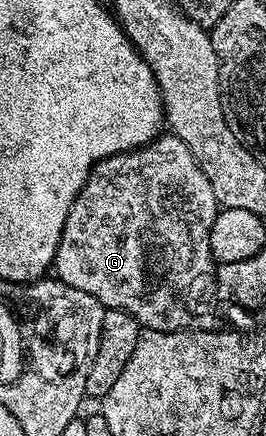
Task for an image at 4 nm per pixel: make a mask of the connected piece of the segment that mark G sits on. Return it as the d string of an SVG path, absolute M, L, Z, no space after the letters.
M161 133L147 143L145 147L136 147L133 151L123 151L111 155L92 166L88 180L82 185L74 205L70 205L70 213L66 217L66 225L62 229L60 244L56 250L54 264L55 278L62 280L74 289L82 289L82 293L90 293L106 309L130 313L141 328L149 331L182 331L193 326L192 323L208 307L208 298L216 295L217 262L210 253L210 229L214 225L214 217L218 204L214 197L214 189L210 189L210 181L202 173L192 150L178 136L171 133Z

